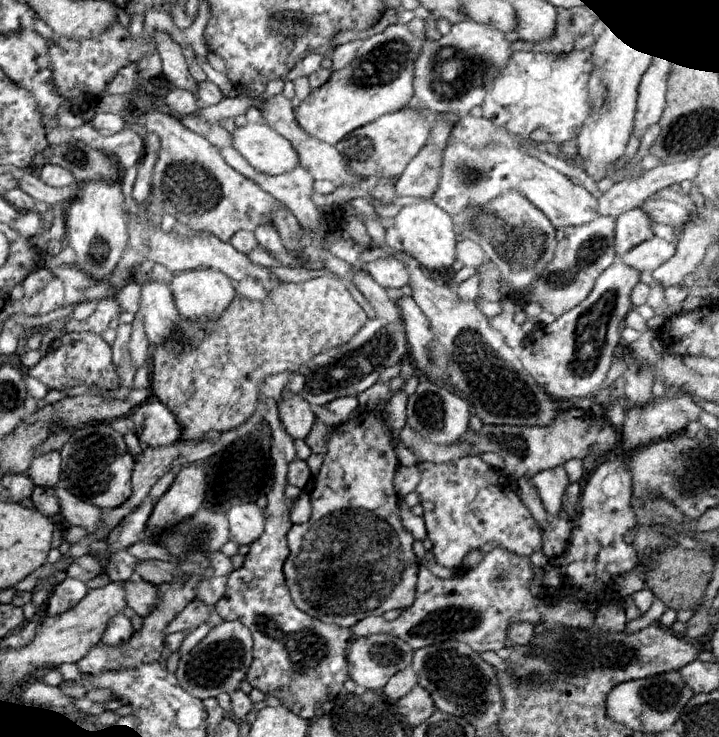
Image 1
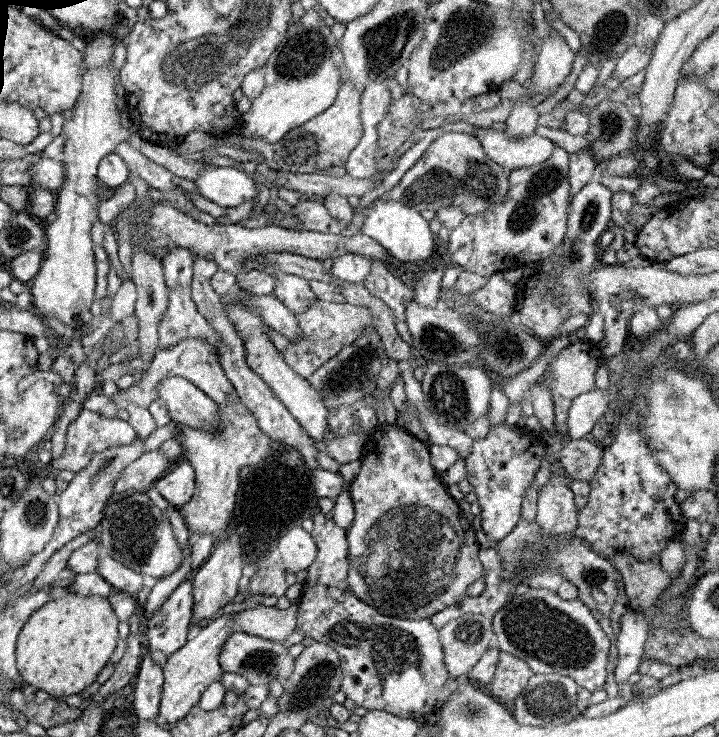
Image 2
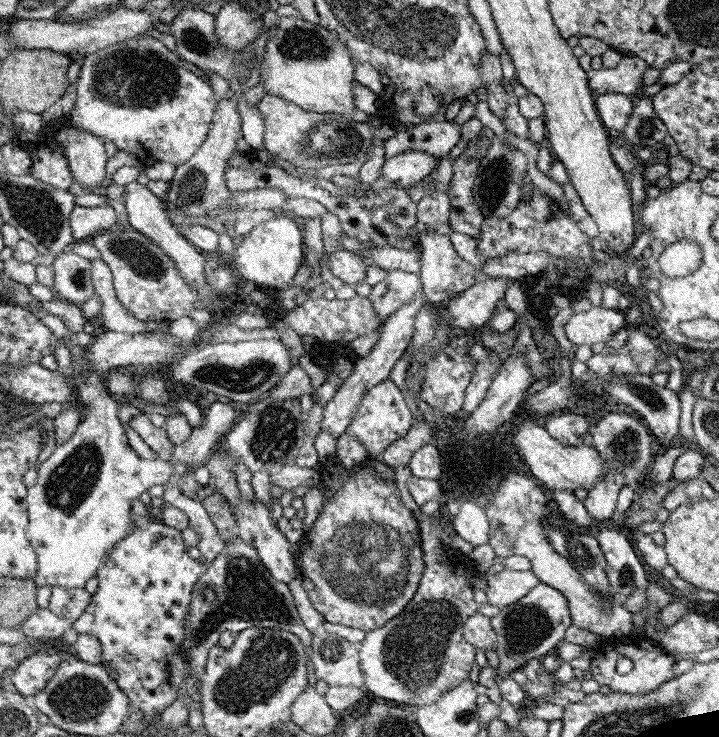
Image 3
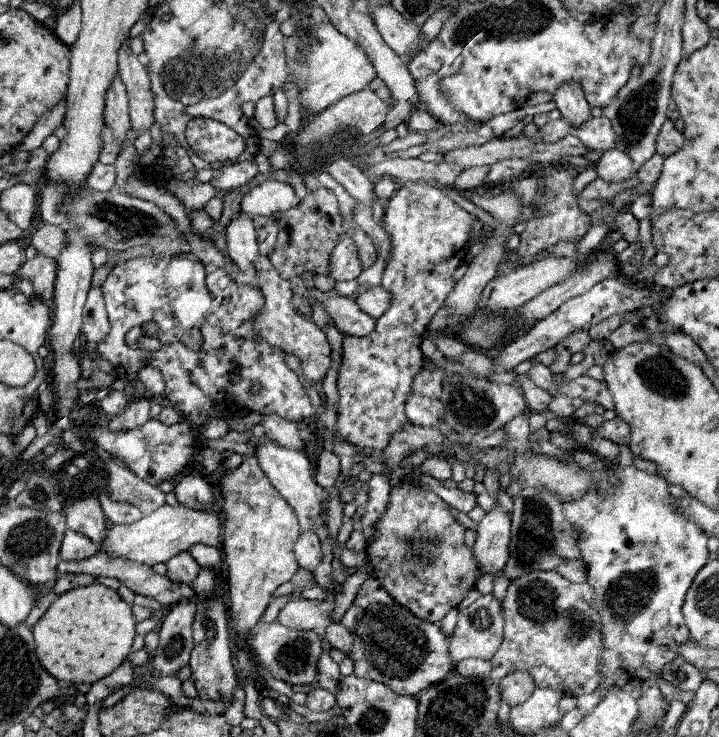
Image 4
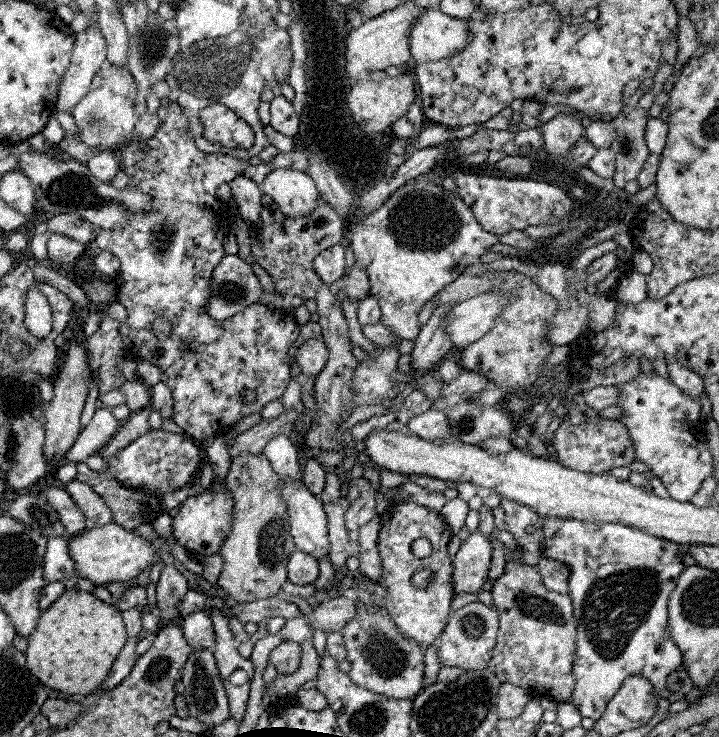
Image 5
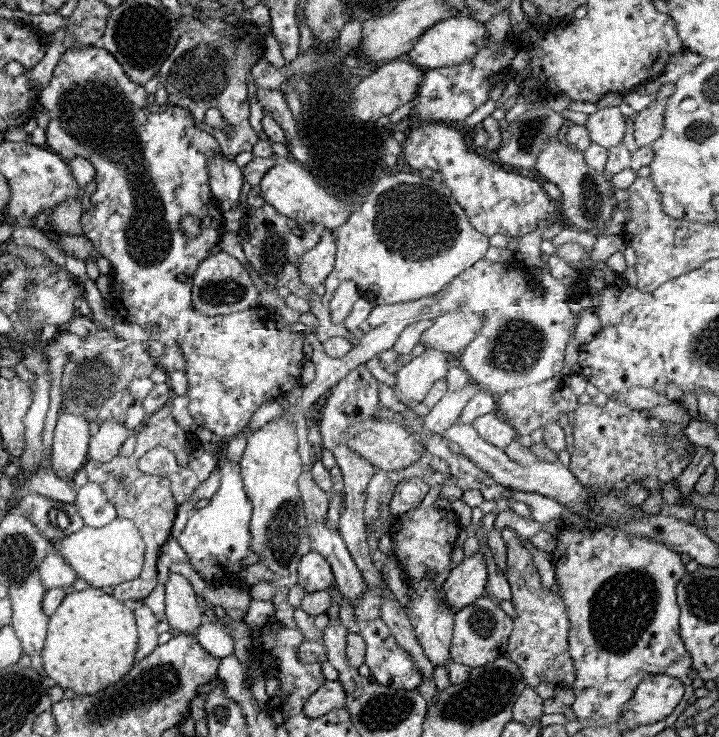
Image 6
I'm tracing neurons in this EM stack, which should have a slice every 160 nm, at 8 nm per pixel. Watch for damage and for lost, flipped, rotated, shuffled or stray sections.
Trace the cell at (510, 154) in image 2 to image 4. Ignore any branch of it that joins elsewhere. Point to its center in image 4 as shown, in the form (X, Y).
(597, 133)

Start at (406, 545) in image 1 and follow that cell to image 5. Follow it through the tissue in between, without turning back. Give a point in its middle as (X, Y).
(421, 615)

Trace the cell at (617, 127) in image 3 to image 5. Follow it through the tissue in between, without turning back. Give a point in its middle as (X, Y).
(15, 189)

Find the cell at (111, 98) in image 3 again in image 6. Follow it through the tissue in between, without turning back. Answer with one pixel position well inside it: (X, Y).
(623, 40)

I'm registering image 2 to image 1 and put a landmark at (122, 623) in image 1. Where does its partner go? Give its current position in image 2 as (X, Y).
(207, 681)

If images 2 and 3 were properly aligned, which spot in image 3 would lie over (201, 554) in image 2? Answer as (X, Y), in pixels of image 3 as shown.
(565, 498)

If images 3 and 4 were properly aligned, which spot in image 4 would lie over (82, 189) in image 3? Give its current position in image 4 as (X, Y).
(580, 106)

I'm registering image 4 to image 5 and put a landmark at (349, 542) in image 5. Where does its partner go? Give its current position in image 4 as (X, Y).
(359, 533)

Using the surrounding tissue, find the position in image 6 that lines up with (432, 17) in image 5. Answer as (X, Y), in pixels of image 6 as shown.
(420, 18)

